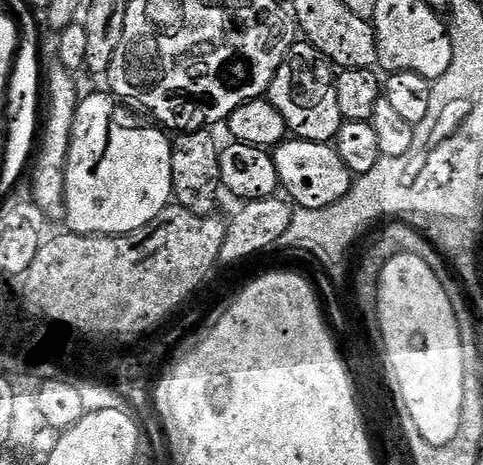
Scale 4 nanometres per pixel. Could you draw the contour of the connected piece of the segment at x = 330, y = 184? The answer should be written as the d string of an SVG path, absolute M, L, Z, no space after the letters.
M285 140L271 151L271 155L278 168L283 193L301 210L317 210L334 204L352 187L354 175L346 168L346 164L342 164L335 145Z

